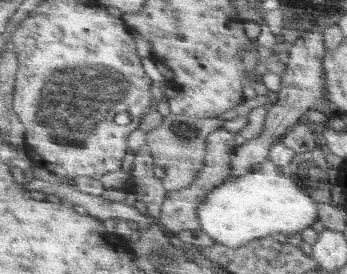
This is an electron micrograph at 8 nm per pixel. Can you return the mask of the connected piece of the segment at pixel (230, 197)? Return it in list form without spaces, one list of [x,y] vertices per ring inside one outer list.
[[[270,160],[265,161],[257,169],[244,176],[229,178],[224,184],[221,184],[214,192],[208,195],[204,205],[200,207],[200,218],[203,230],[218,240],[222,244],[232,248],[240,248],[251,243],[253,240],[264,238],[265,236],[276,236],[278,234],[302,234],[306,228],[314,226],[320,220],[320,210],[318,202],[311,198],[308,190],[300,186],[292,177],[285,173],[282,165],[276,164]]]

